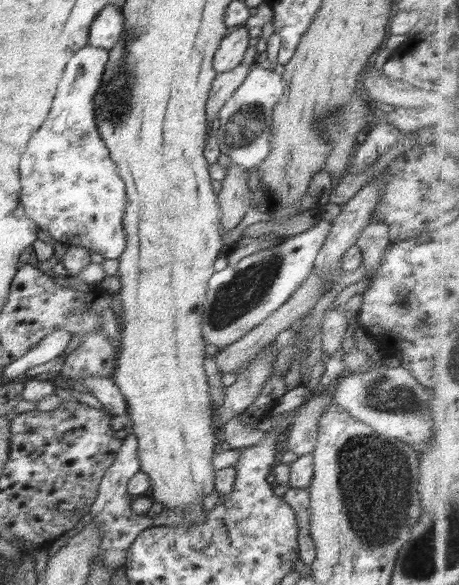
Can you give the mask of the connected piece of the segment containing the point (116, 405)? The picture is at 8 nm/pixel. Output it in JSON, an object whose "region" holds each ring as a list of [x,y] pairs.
{"region":[[[88,376],[77,381],[80,389],[87,391],[97,397],[106,411],[114,416],[127,417],[127,403],[124,395],[120,393],[118,386],[112,378],[101,378],[100,376]]]}

